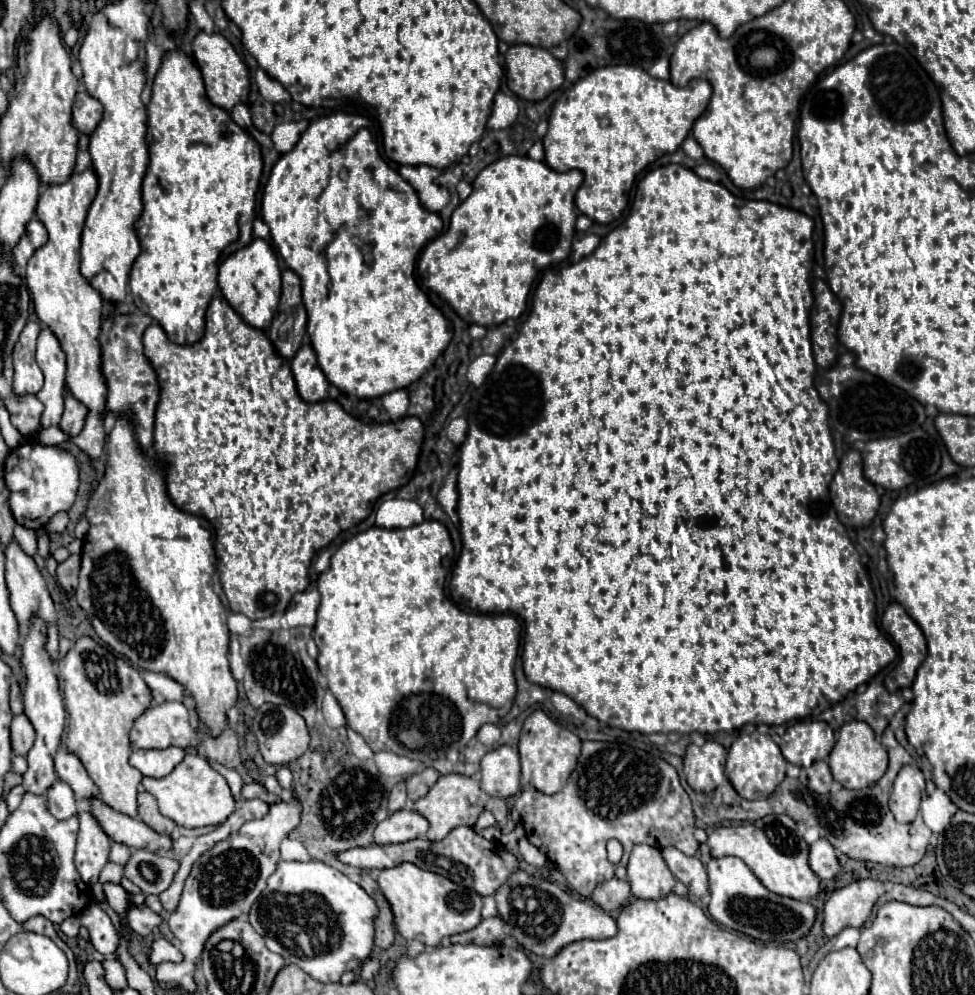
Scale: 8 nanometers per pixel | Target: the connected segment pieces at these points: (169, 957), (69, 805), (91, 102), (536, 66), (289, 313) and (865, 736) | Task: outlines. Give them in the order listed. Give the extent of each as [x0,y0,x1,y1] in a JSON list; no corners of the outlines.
[[148,938,182,966],[48,780,78,820],[72,92,102,134],[506,44,564,102],[274,268,306,358],[828,720,888,790]]

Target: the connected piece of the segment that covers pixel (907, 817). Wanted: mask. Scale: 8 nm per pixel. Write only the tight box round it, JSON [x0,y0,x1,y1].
[890,766,924,822]

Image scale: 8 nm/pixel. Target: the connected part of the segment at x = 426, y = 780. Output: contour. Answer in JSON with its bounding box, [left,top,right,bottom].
[406,768,440,802]

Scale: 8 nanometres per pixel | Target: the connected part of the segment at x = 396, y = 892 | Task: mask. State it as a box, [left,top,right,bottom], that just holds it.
[378,862,482,946]

